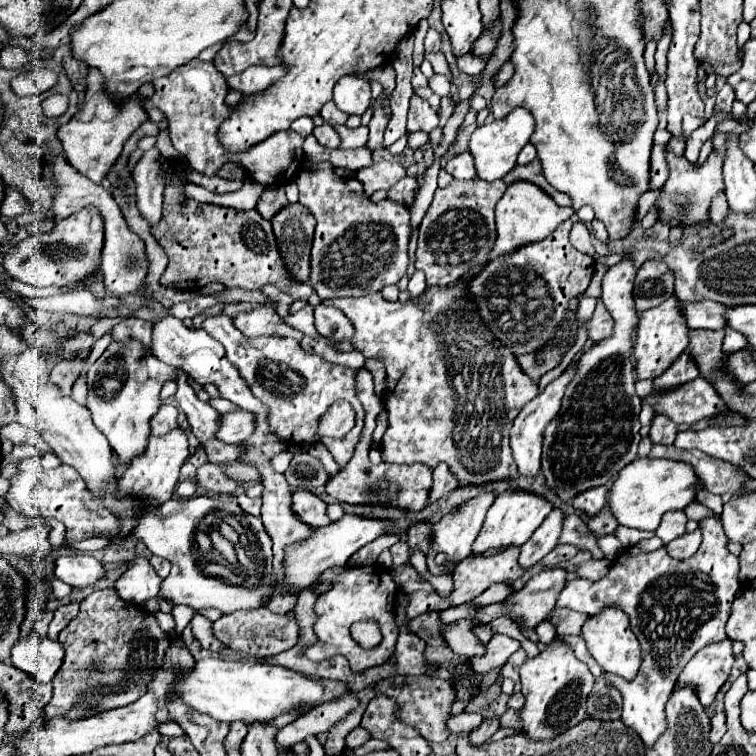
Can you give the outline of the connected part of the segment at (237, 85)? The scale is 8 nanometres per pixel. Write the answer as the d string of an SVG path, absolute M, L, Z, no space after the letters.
M273 65L273 67L249 67L239 75L227 77L227 85L231 89L237 89L241 93L255 93L255 91L263 91L269 85L273 85L273 81L277 81L277 77L287 73L287 65Z

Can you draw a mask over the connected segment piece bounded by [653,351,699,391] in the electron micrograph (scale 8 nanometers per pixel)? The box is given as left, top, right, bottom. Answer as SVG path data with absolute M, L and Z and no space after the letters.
M683 351L675 359L675 363L669 369L665 369L665 373L661 373L653 383L655 383L655 389L665 391L697 377L699 377L699 367L695 365L695 361L691 361L691 357L687 357L687 351Z

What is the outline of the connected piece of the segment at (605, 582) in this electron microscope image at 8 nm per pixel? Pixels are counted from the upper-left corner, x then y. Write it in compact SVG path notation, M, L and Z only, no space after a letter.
M719 515L701 519L699 529L703 533L699 551L685 561L671 559L665 549L641 553L639 547L627 547L603 579L567 581L557 599L557 607L587 615L595 615L607 605L617 605L629 615L631 629L641 633L643 665L635 679L627 681L613 673L603 673L603 677L621 691L621 720L641 735L645 747L651 747L665 729L665 703L675 687L675 677L699 649L725 639L731 601L741 587L739 559L727 549Z

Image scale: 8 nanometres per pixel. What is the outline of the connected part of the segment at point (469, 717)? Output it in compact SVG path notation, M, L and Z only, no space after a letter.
M459 713L459 715L451 715L447 719L447 729L451 733L461 733L461 731L467 731L471 733L473 729L477 729L481 725L483 717L479 713Z

